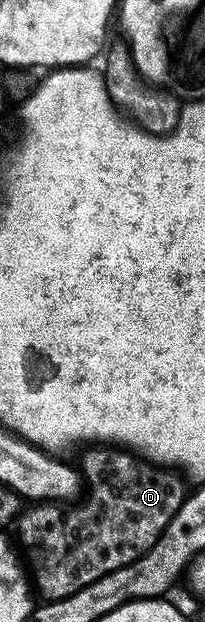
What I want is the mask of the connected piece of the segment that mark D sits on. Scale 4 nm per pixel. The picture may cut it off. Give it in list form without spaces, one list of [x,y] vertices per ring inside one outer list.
[[[94,444],[82,452],[80,473],[84,479],[84,497],[73,504],[47,500],[41,504],[30,504],[16,519],[18,538],[22,541],[20,550],[28,563],[33,585],[37,593],[39,590],[43,594],[43,599],[52,602],[72,596],[72,592],[88,588],[92,580],[100,580],[100,576],[108,576],[108,572],[116,572],[116,568],[124,568],[144,556],[144,552],[154,547],[164,528],[168,528],[168,520],[176,516],[188,493],[181,473],[165,466],[156,466],[131,451]]]

